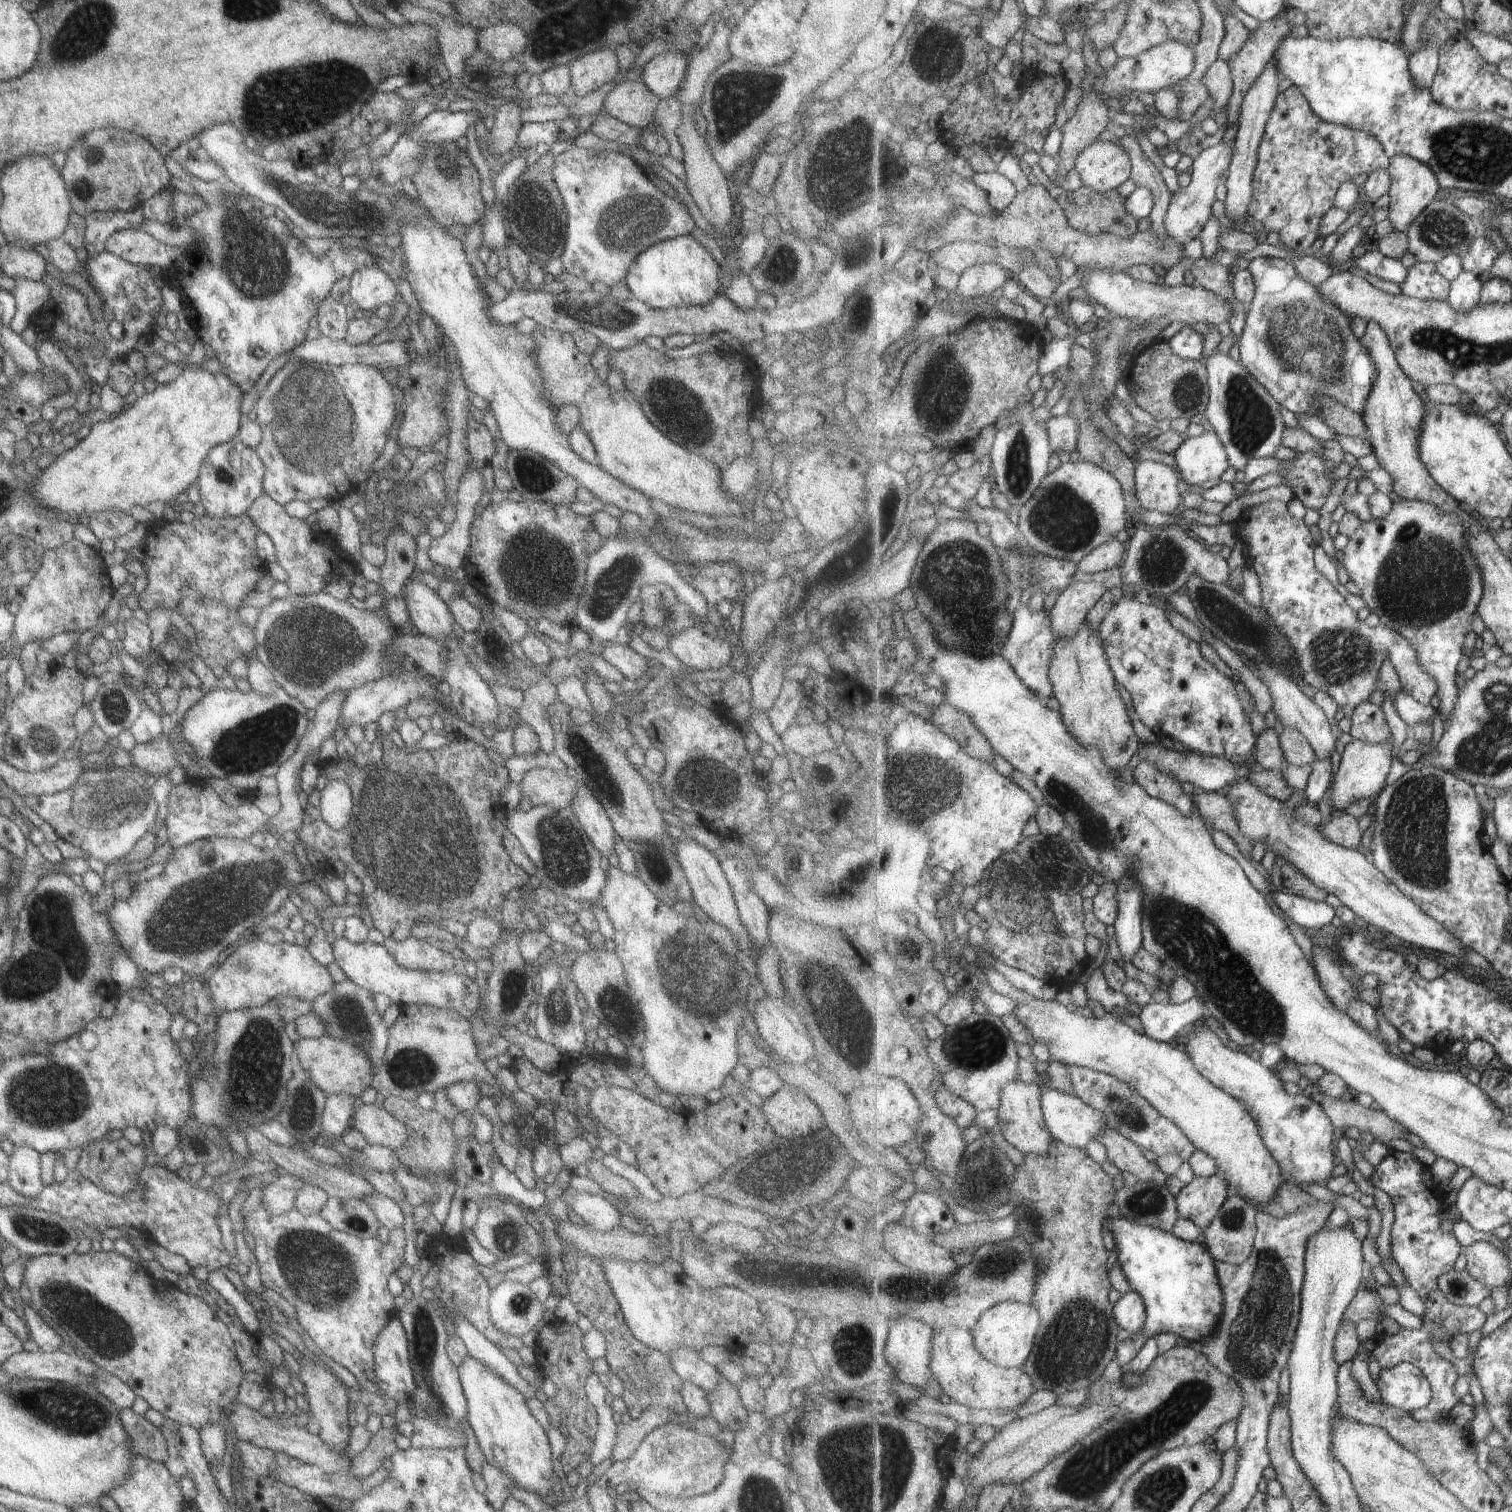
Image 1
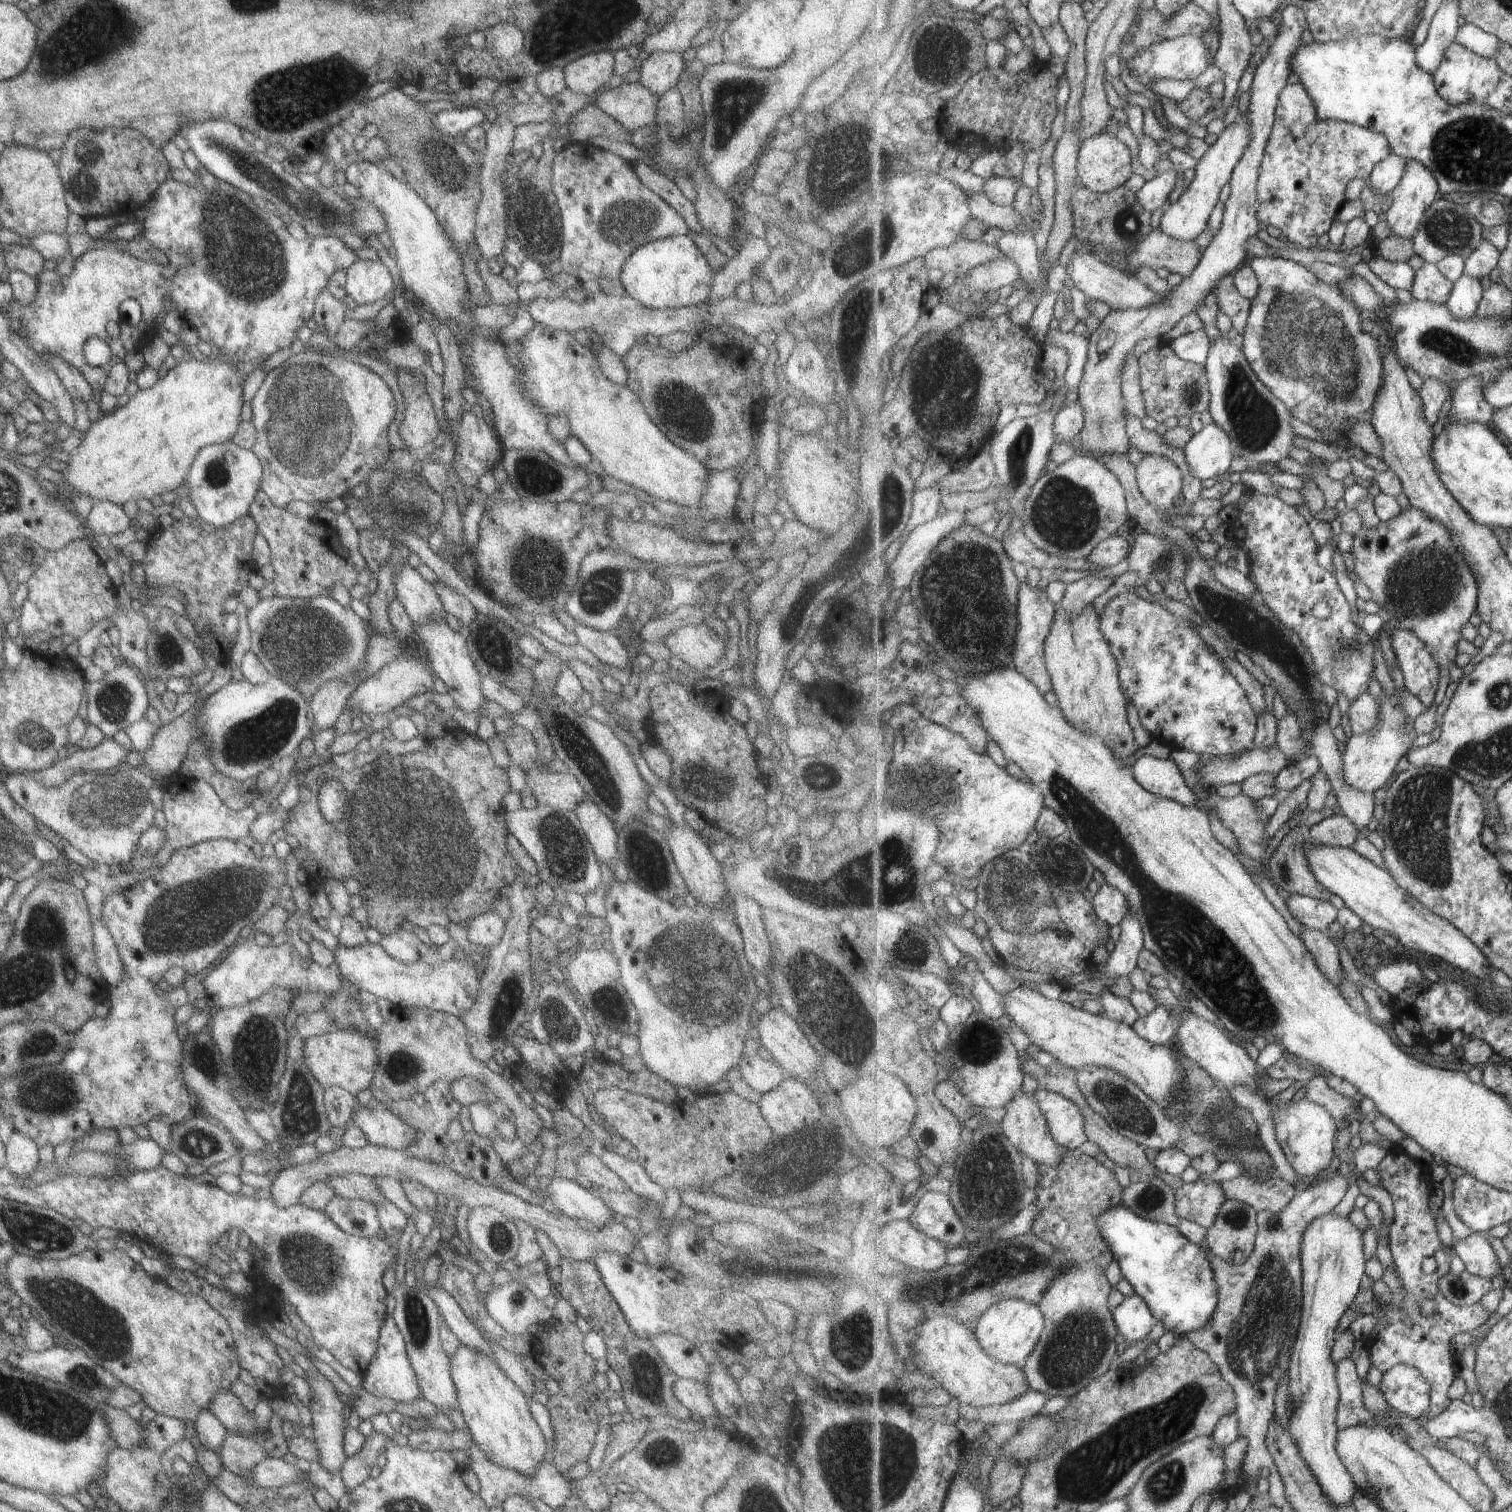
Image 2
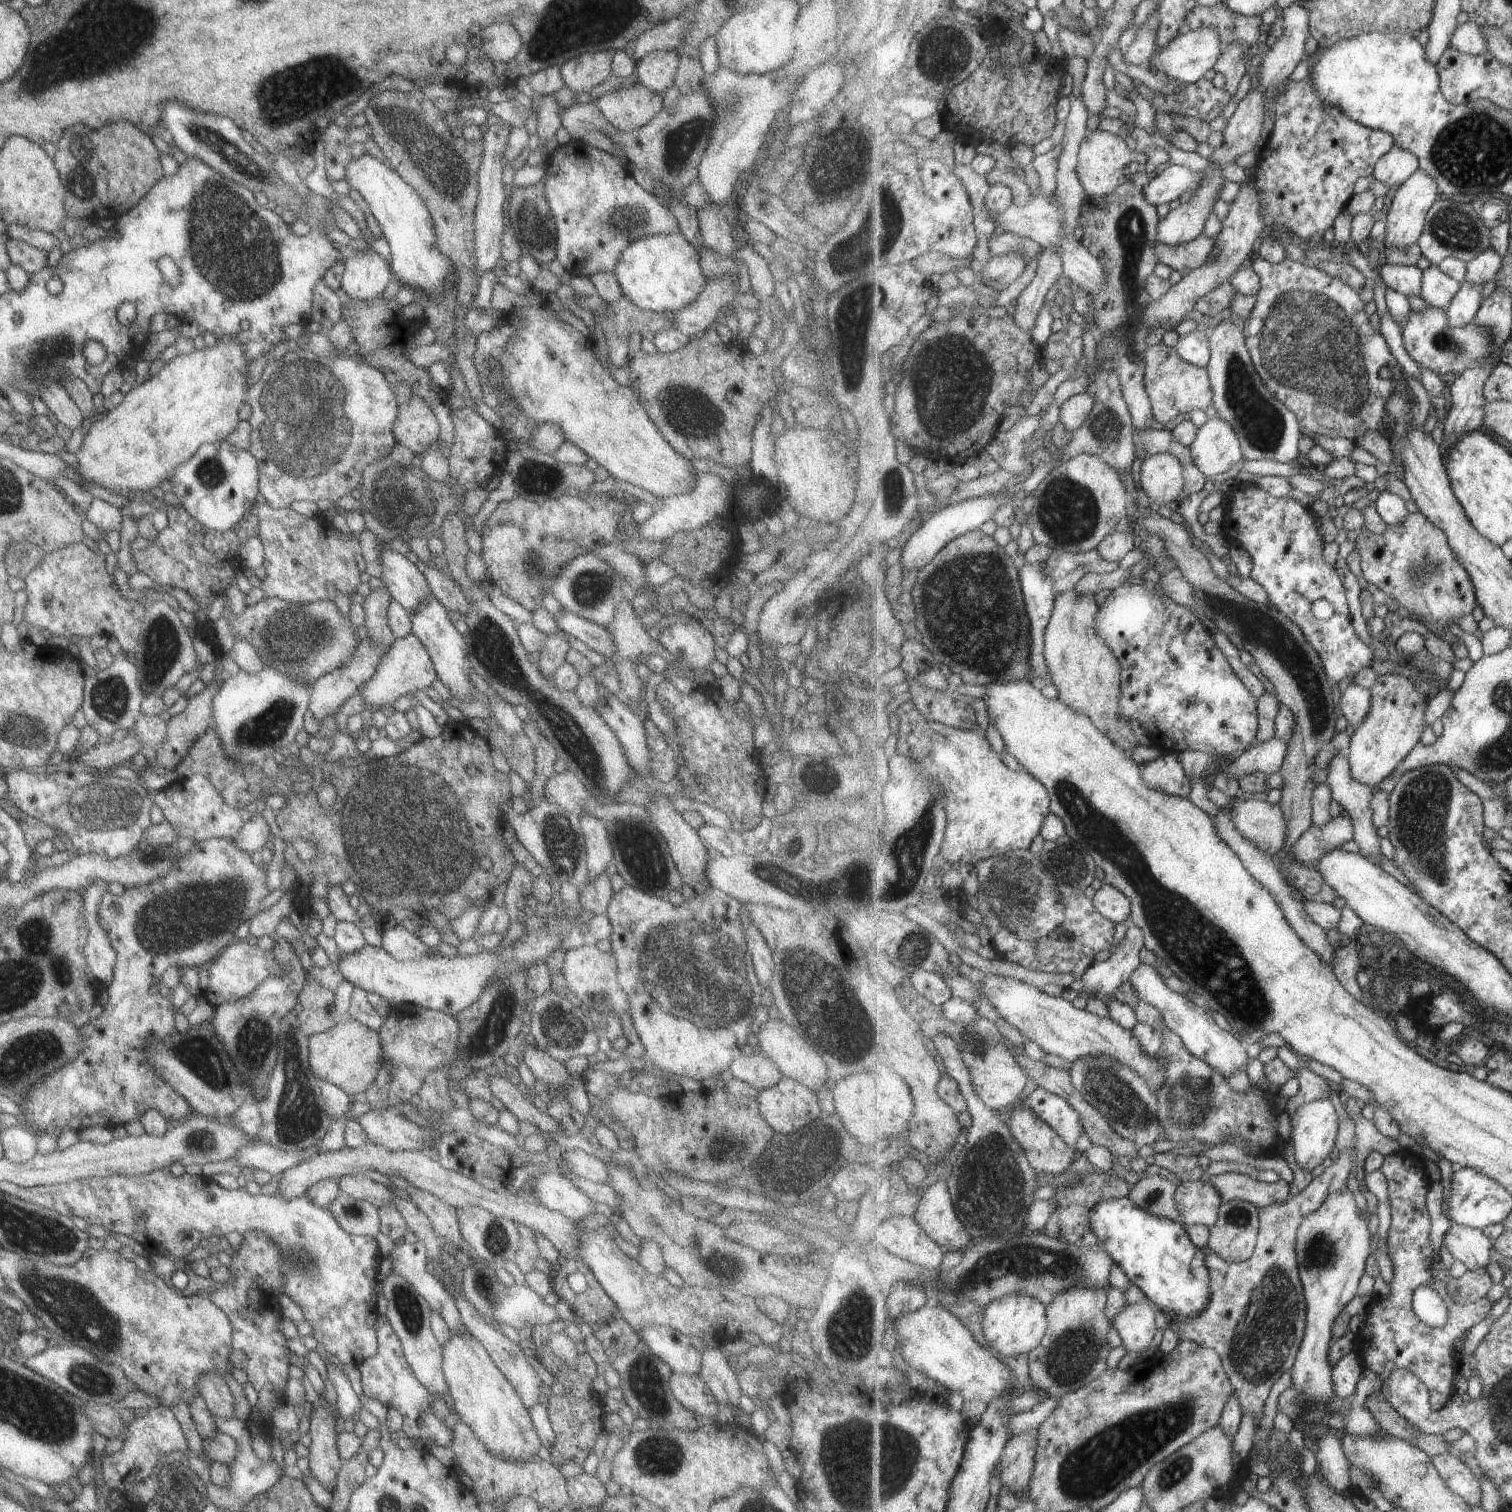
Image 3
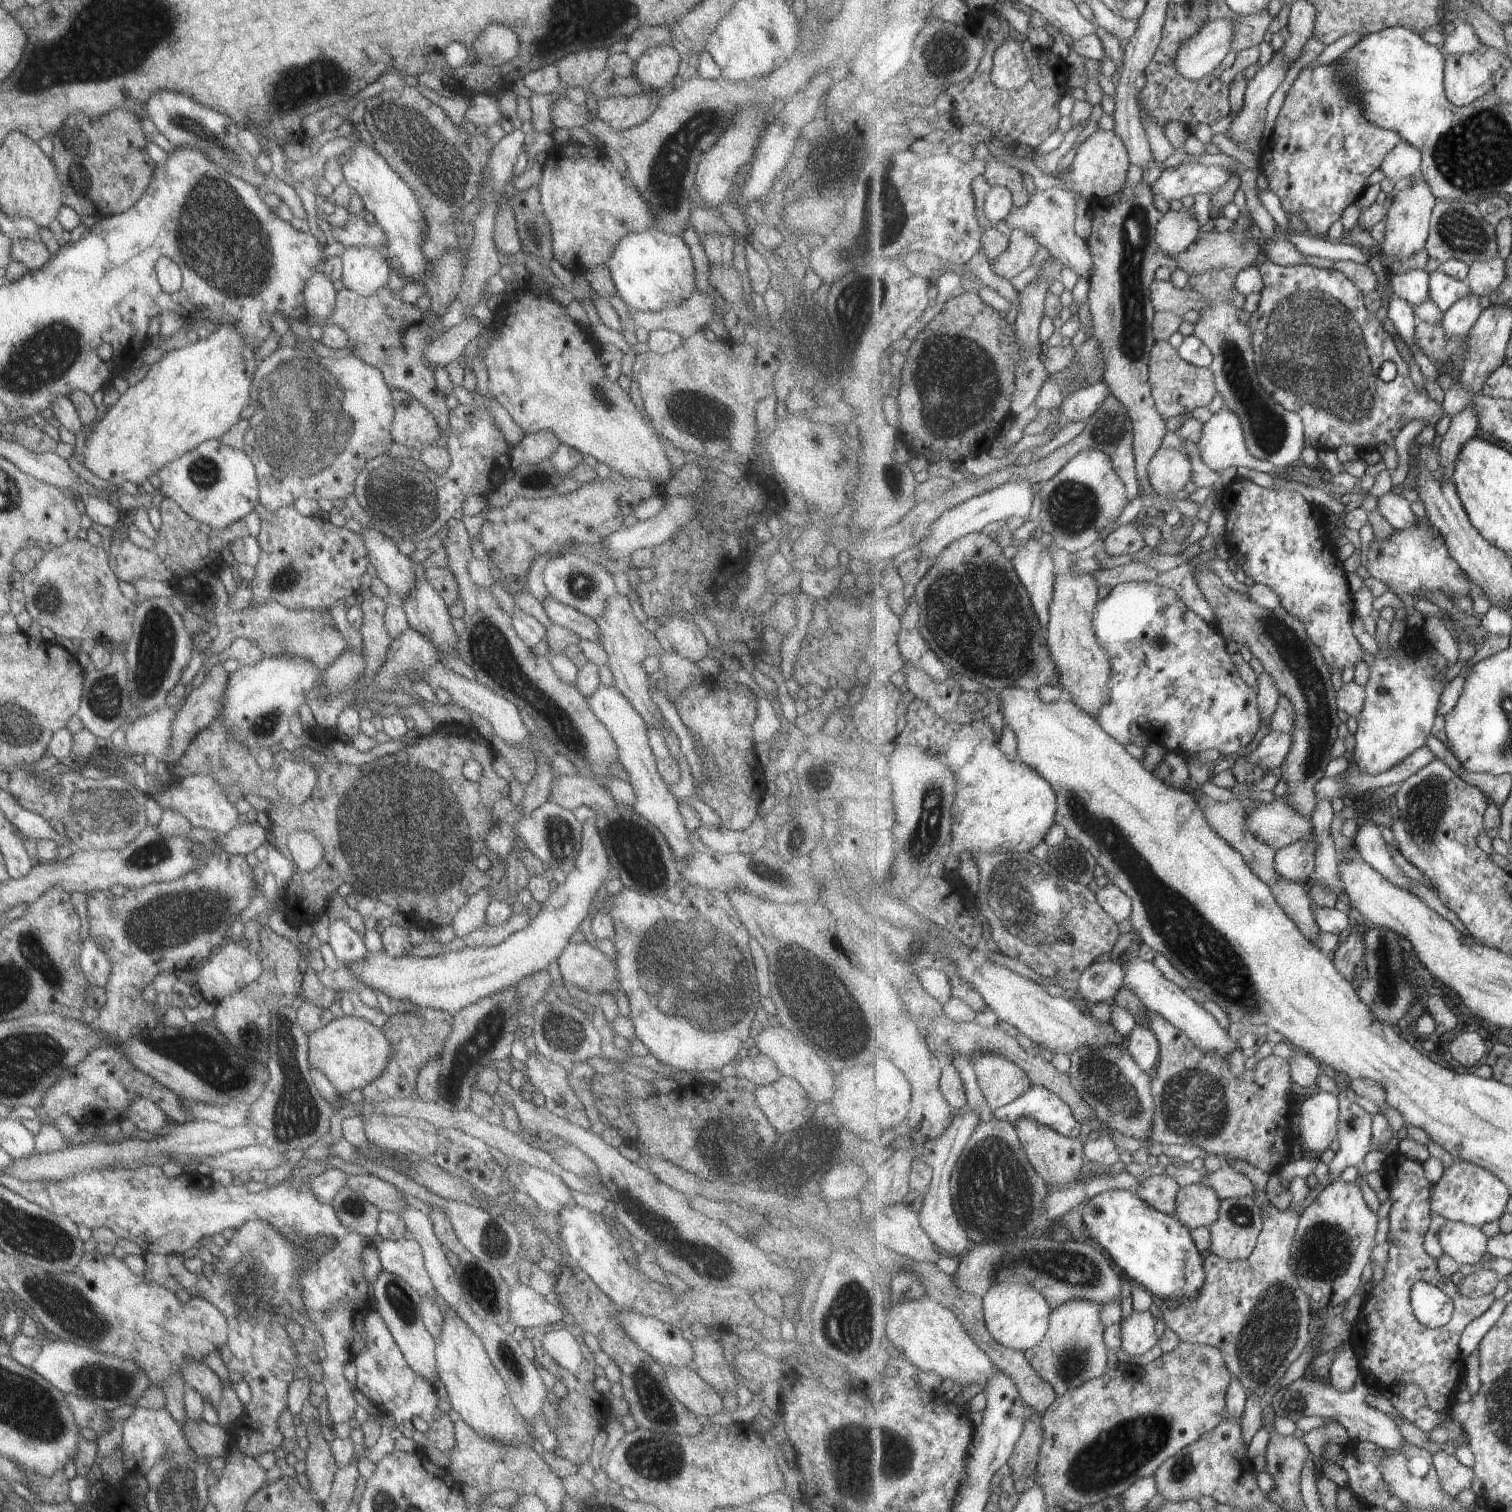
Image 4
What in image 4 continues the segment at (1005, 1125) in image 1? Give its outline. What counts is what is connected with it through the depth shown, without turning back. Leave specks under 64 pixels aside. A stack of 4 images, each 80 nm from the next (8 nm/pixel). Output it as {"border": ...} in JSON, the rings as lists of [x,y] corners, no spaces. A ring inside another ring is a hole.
{"border":[[[1027,1117],[1018,1120],[1015,1127],[1029,1161],[1051,1190],[1076,1181],[1078,1172],[1088,1163],[1085,1157],[1085,1143],[1077,1138],[1064,1136]]]}

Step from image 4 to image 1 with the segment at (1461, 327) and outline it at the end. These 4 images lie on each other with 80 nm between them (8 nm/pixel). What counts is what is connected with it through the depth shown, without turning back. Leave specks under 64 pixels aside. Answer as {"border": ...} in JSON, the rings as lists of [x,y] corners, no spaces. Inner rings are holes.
{"border":[[[1463,271],[1452,281],[1448,302],[1457,312],[1469,312],[1480,305],[1483,286],[1477,274]]]}

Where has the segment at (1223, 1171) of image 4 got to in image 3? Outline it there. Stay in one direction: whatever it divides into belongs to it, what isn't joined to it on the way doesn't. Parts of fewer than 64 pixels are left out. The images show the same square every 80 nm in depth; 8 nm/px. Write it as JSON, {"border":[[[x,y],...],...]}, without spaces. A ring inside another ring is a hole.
{"border":[[[1232,1172],[1212,1176],[1209,1183],[1217,1188],[1223,1201],[1245,1200],[1259,1208],[1265,1208],[1271,1204],[1288,1203],[1293,1189],[1291,1184],[1285,1180],[1267,1184],[1267,1182],[1255,1180],[1251,1176]]]}

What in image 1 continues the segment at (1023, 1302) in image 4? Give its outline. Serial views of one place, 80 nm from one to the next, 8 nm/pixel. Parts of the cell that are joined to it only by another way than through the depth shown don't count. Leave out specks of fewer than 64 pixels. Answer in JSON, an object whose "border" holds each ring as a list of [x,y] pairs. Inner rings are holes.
{"border":[[[1004,1301],[987,1310],[972,1330],[976,1348],[988,1359],[1004,1368],[1022,1368],[1037,1342],[1043,1324],[1040,1311],[1035,1306],[1021,1302]]]}

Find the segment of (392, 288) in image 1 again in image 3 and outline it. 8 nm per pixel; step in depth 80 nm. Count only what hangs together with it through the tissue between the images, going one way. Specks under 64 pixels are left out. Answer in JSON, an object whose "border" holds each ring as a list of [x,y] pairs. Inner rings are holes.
{"border":[[[365,249],[342,259],[343,272],[339,288],[348,298],[369,300],[384,293],[389,279],[394,278],[388,263],[381,255]]]}

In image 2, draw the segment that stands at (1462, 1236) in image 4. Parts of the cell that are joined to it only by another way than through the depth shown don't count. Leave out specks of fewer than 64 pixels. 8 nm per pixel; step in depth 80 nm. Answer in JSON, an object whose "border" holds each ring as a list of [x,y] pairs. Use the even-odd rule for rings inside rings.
{"border":[[[1474,1231],[1465,1240],[1455,1241],[1452,1248],[1466,1265],[1466,1271],[1474,1276],[1491,1279],[1504,1270],[1491,1242],[1481,1231]]]}

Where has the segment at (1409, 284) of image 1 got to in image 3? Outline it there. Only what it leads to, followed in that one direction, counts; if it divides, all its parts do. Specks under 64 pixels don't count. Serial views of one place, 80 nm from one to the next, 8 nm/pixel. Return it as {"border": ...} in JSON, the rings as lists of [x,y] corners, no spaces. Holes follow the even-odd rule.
{"border":[[[1432,265],[1424,270],[1423,277],[1421,297],[1425,298],[1431,307],[1446,310],[1459,294],[1461,282],[1441,271],[1439,265]]]}

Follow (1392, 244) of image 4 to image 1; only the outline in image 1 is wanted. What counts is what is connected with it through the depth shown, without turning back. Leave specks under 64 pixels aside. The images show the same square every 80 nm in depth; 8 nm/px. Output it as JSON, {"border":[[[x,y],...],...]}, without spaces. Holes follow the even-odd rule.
{"border":[[[1399,155],[1392,158],[1390,165],[1393,174],[1393,186],[1389,192],[1389,214],[1388,219],[1393,222],[1395,231],[1406,232],[1409,226],[1421,216],[1421,212],[1428,209],[1434,202],[1435,196],[1439,194],[1440,180],[1427,163],[1408,155]]]}

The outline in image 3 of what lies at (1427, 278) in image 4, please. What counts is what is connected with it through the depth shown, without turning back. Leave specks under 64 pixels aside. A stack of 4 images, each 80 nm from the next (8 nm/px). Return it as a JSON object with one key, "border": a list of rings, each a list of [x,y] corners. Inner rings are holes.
{"border":[[[1386,262],[1380,268],[1380,278],[1384,284],[1407,298],[1421,296],[1423,274],[1424,271],[1417,266],[1393,265]]]}

